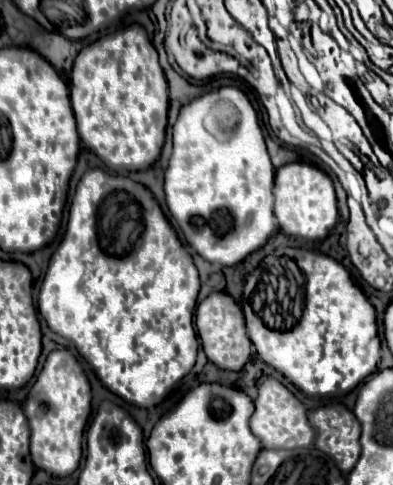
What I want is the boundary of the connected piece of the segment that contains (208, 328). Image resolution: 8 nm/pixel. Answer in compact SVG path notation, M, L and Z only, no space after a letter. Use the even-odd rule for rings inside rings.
M214 293L206 297L196 309L196 329L198 329L198 337L202 341L202 347L208 359L216 367L228 369L228 371L242 371L246 361L252 357L252 343L246 335L244 313L232 297L224 293Z

